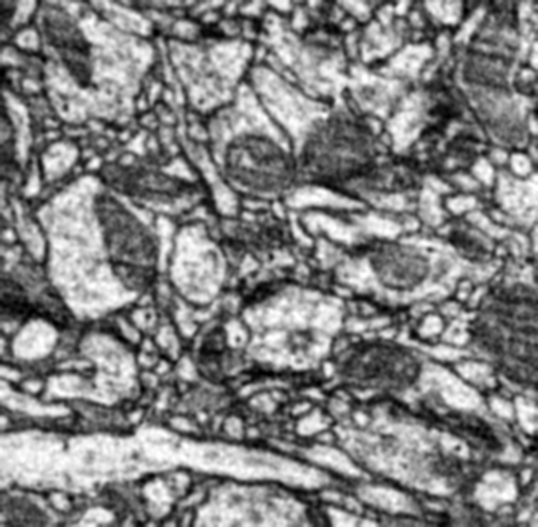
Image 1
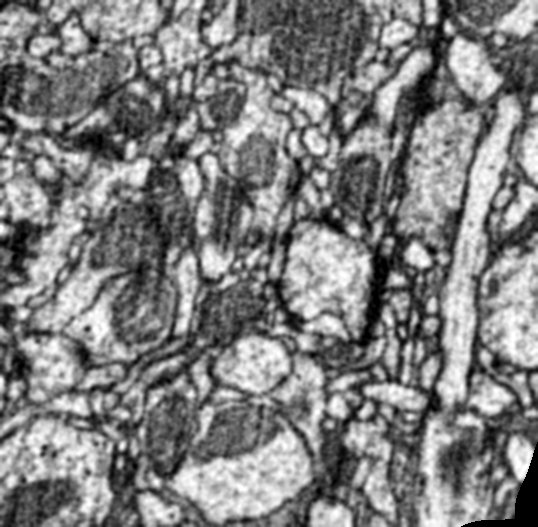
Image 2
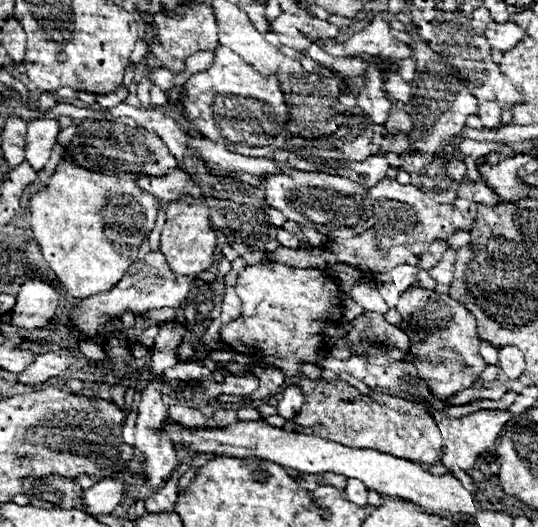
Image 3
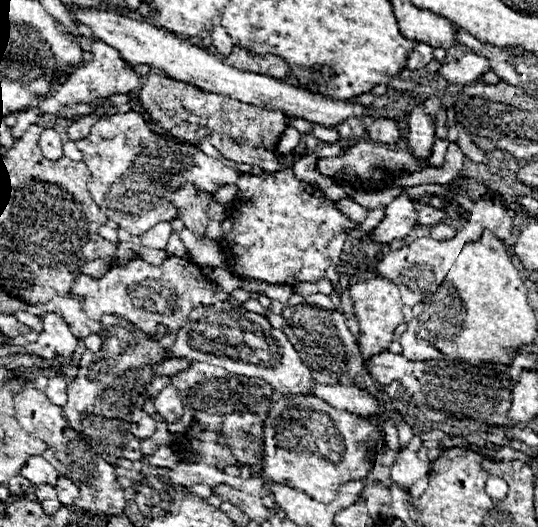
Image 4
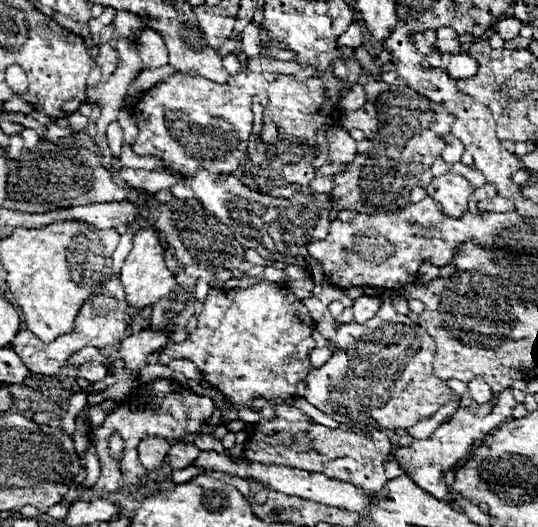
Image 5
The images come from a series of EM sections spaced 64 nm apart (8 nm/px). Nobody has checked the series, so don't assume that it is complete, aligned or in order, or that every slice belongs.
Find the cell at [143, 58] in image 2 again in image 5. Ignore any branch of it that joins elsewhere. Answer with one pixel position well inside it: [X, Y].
[454, 150]

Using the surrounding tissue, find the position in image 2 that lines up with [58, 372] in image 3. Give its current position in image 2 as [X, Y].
[393, 494]

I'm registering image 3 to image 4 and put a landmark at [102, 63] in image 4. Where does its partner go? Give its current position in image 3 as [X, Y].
[467, 448]

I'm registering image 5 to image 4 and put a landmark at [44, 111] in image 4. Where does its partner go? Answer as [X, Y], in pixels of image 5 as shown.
[487, 422]

